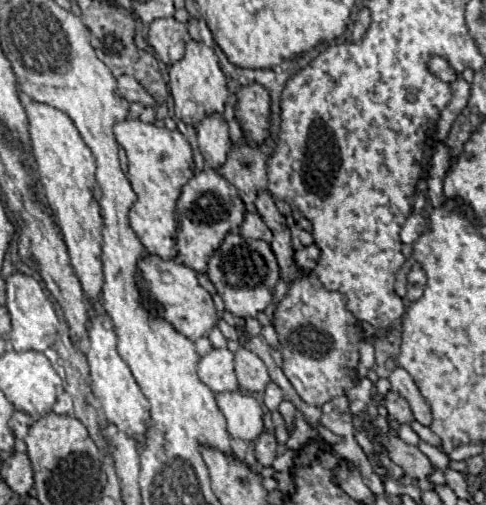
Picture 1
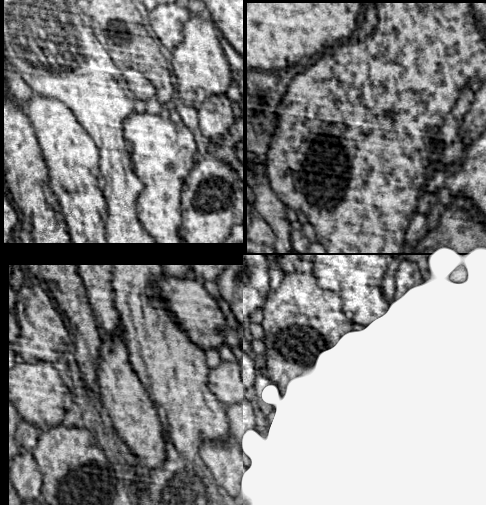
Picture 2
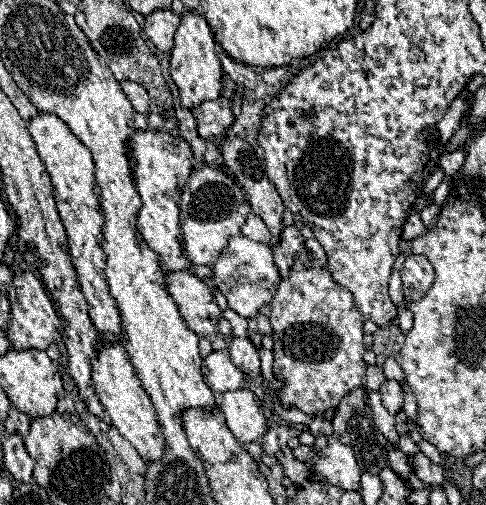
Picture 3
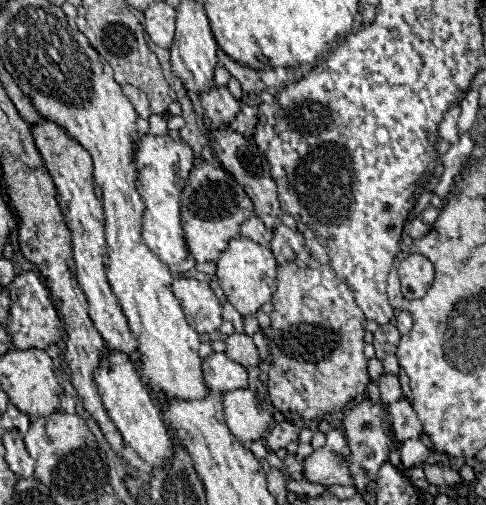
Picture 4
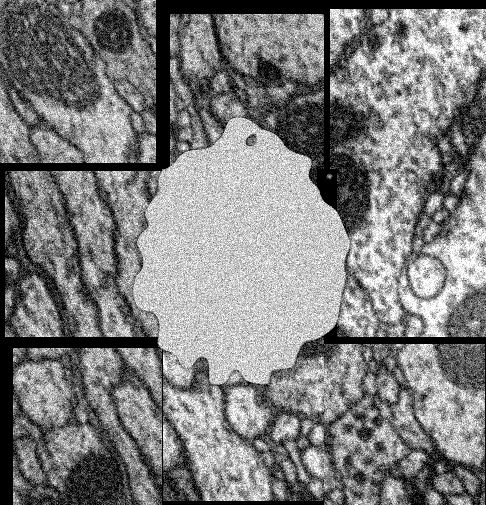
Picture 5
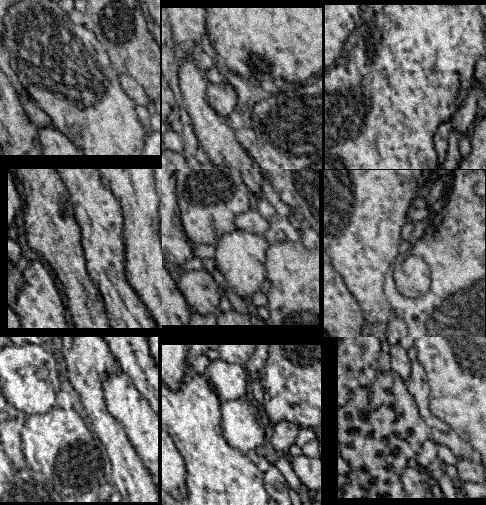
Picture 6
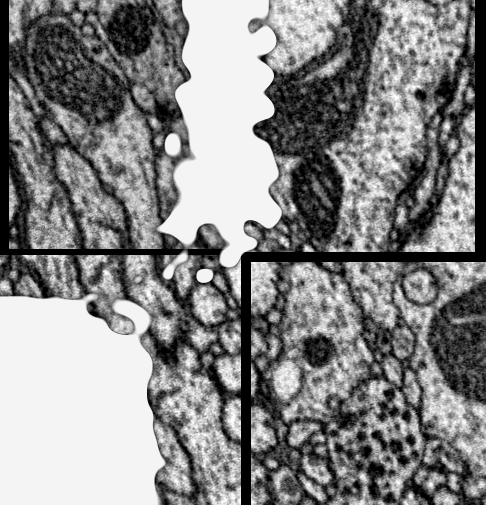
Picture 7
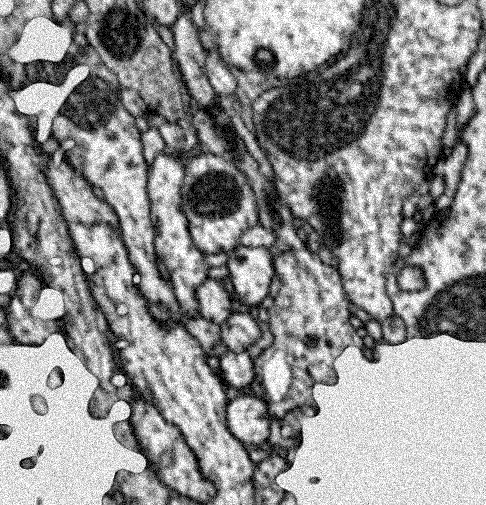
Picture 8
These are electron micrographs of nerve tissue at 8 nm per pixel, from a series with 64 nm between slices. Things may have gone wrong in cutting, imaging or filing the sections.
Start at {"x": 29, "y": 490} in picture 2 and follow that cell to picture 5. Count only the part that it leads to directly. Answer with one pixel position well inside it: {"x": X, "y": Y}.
{"x": 28, "y": 462}

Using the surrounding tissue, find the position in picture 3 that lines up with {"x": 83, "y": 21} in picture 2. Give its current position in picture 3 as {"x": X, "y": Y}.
{"x": 80, "y": 31}

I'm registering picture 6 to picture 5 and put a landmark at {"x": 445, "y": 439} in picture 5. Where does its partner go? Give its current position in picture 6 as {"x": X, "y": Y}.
{"x": 459, "y": 425}

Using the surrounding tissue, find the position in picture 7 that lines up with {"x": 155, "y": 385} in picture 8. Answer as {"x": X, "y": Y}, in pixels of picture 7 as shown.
{"x": 153, "y": 387}

